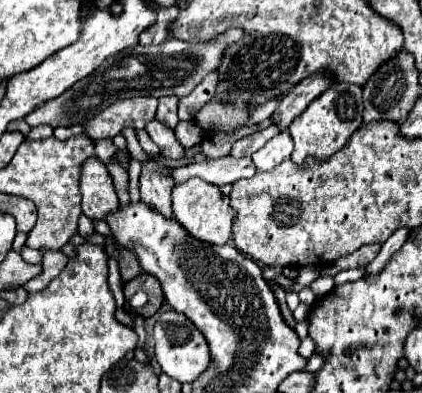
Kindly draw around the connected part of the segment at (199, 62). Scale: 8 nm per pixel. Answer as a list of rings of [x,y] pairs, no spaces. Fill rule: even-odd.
[[[234,28],[222,38],[216,38],[214,42],[204,44],[190,44],[190,42],[178,42],[176,38],[168,38],[166,42],[158,46],[134,46],[130,50],[122,50],[94,70],[90,76],[76,82],[66,94],[50,100],[46,106],[40,106],[32,114],[28,114],[24,120],[30,126],[48,124],[52,128],[56,126],[72,126],[82,124],[86,118],[94,118],[94,114],[100,114],[104,108],[108,108],[118,98],[136,98],[136,96],[188,96],[206,74],[214,72],[218,68],[218,62],[222,60],[222,50],[242,38],[242,30]]]

